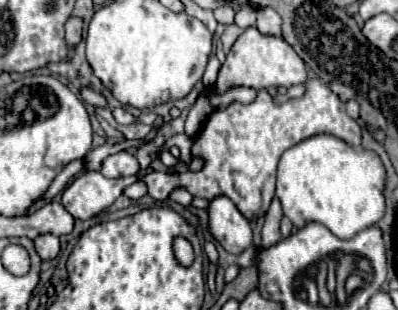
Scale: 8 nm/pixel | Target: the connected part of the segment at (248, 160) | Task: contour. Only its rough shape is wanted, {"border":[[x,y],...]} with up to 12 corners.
{"border":[[319,78],[279,106],[261,90],[207,118],[191,150],[203,170],[151,172],[267,212],[281,154],[313,134],[361,144],[361,126]]}

